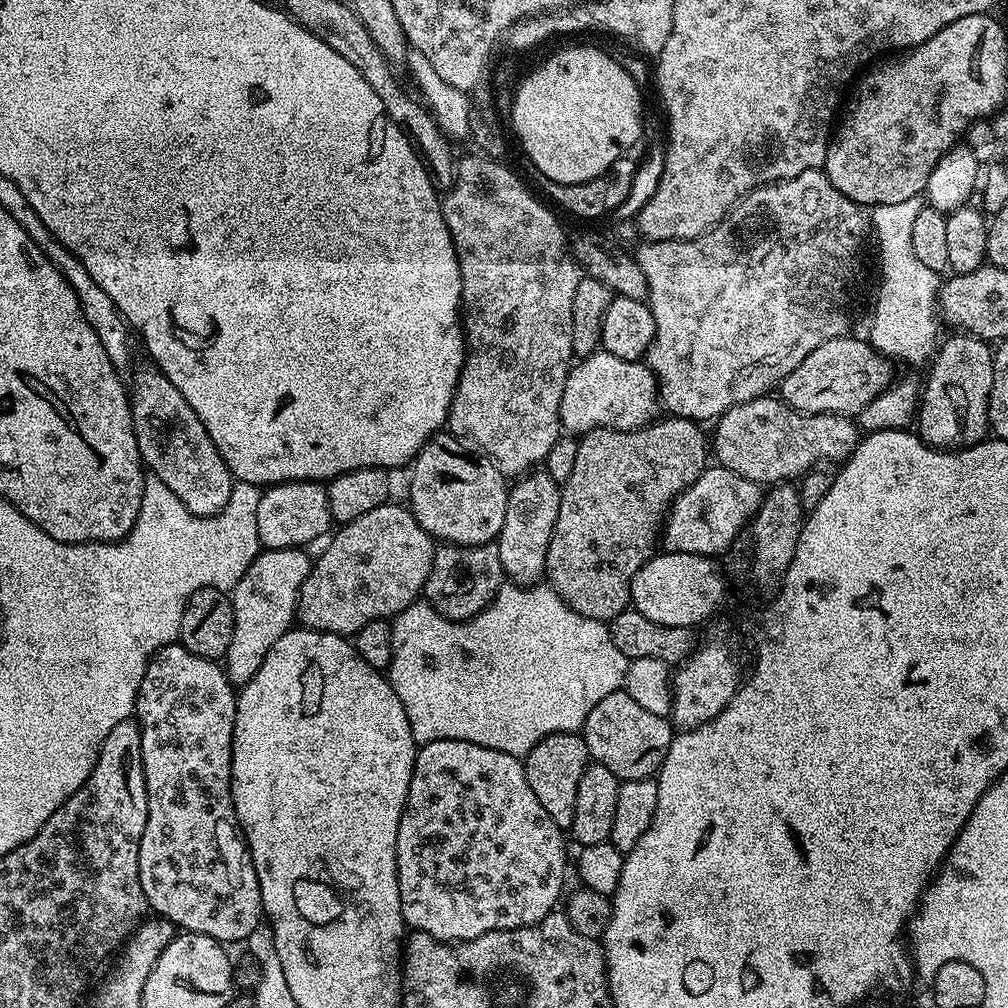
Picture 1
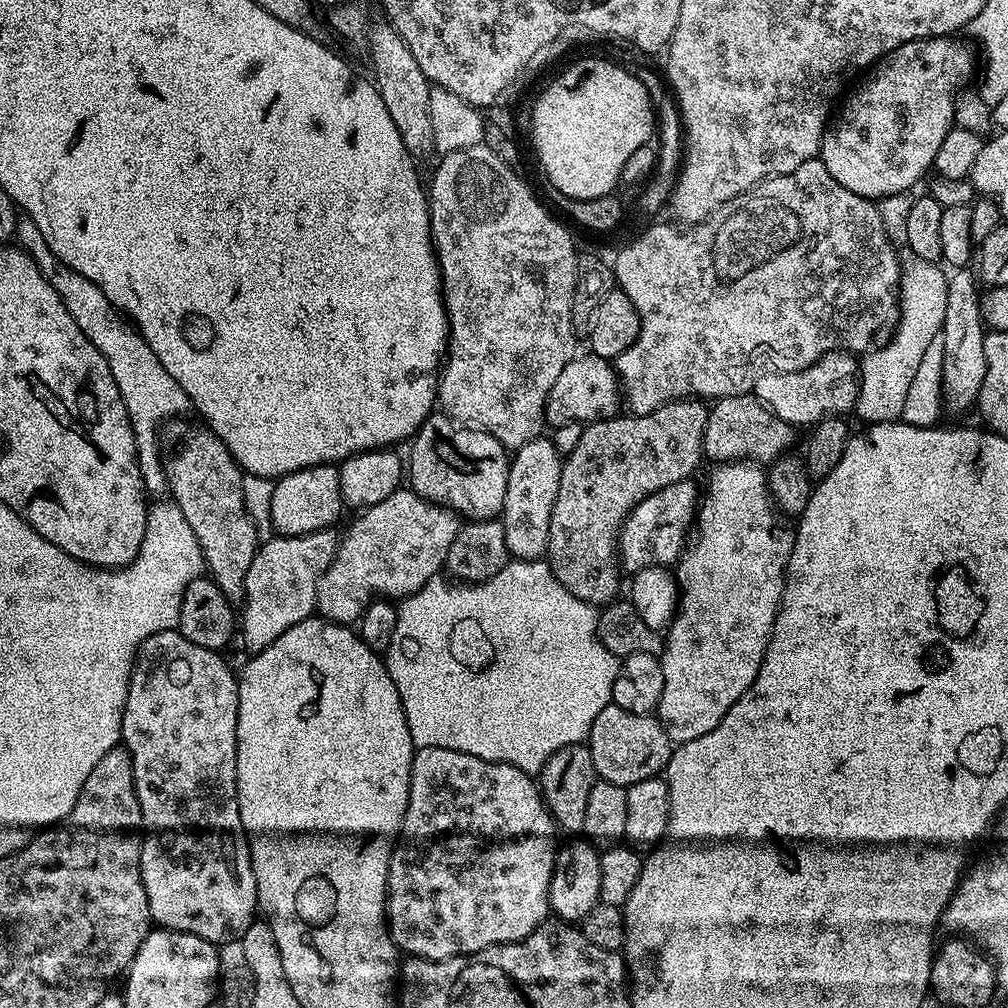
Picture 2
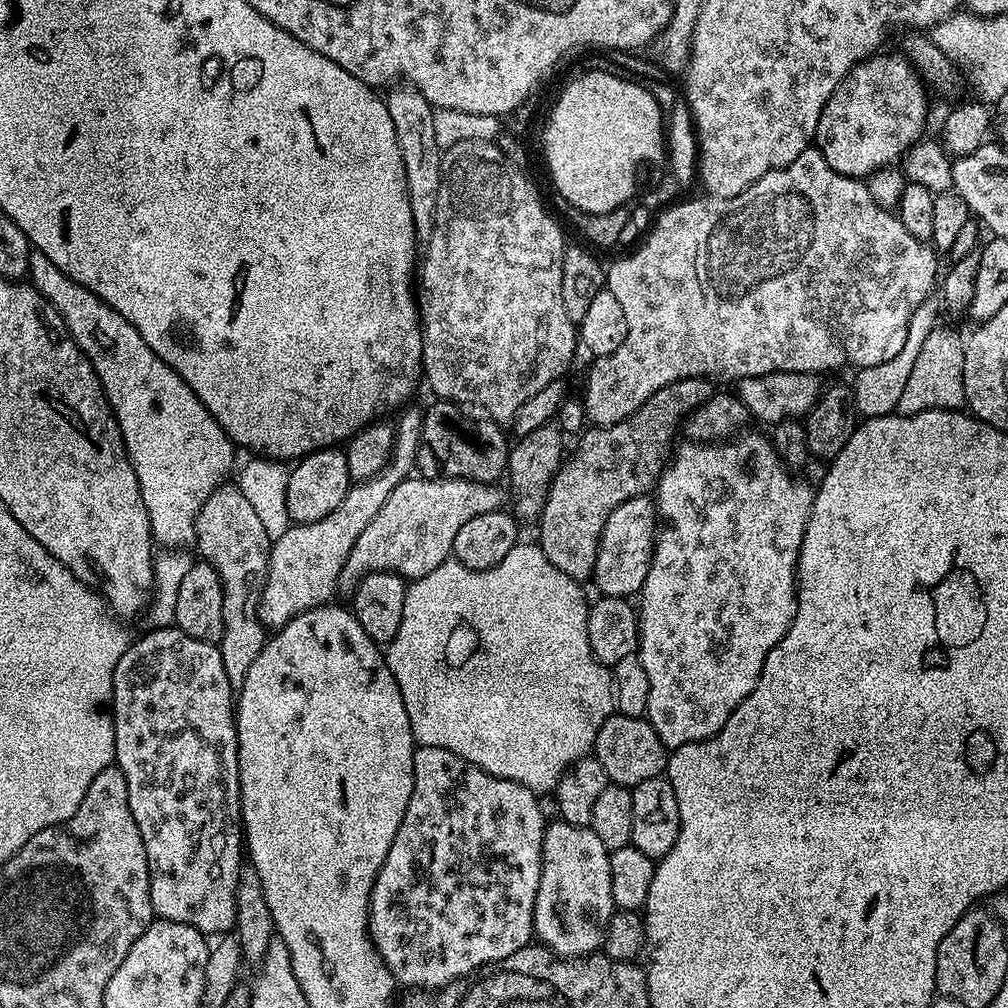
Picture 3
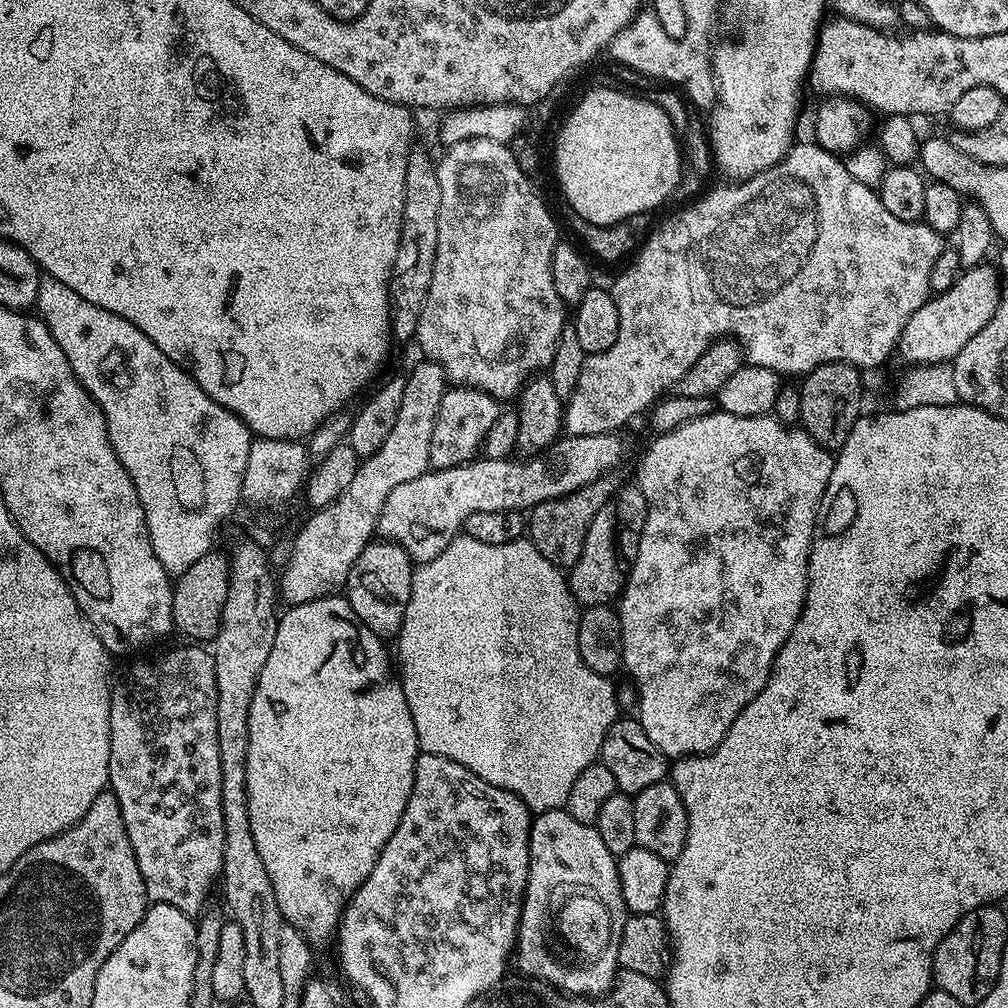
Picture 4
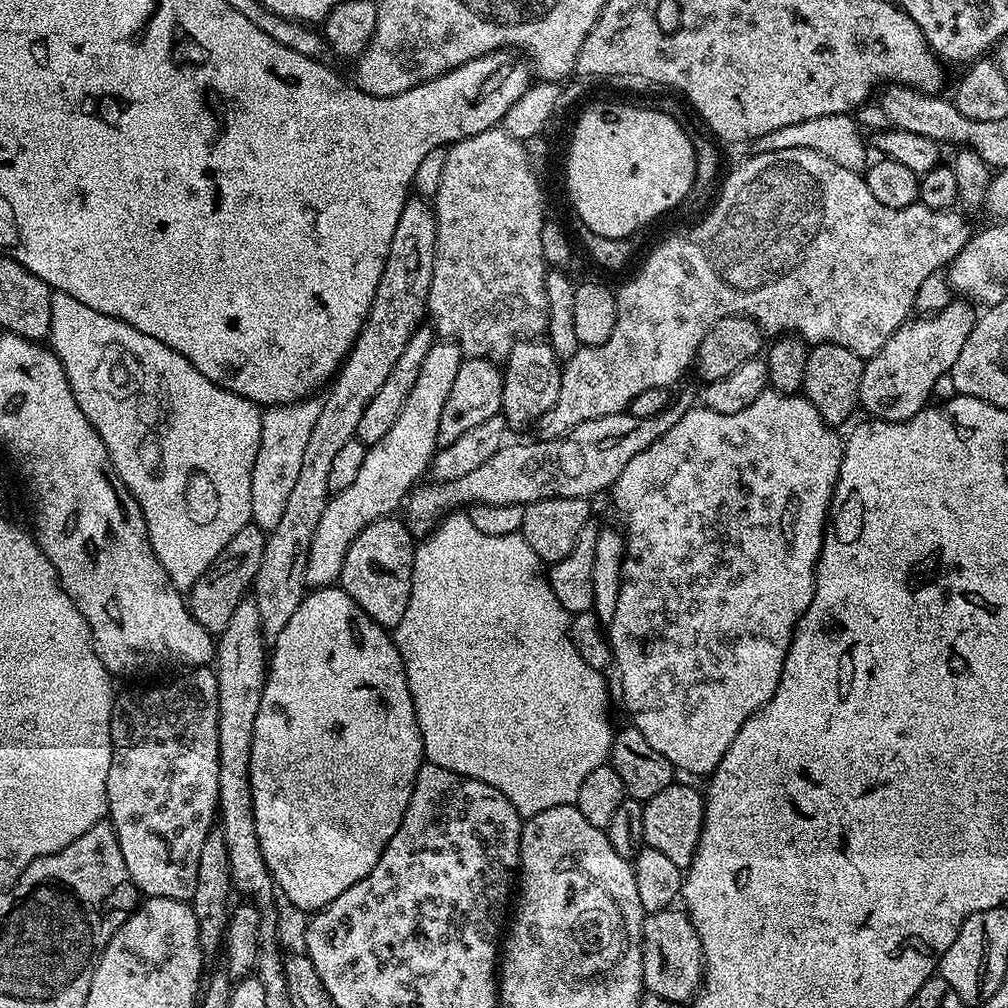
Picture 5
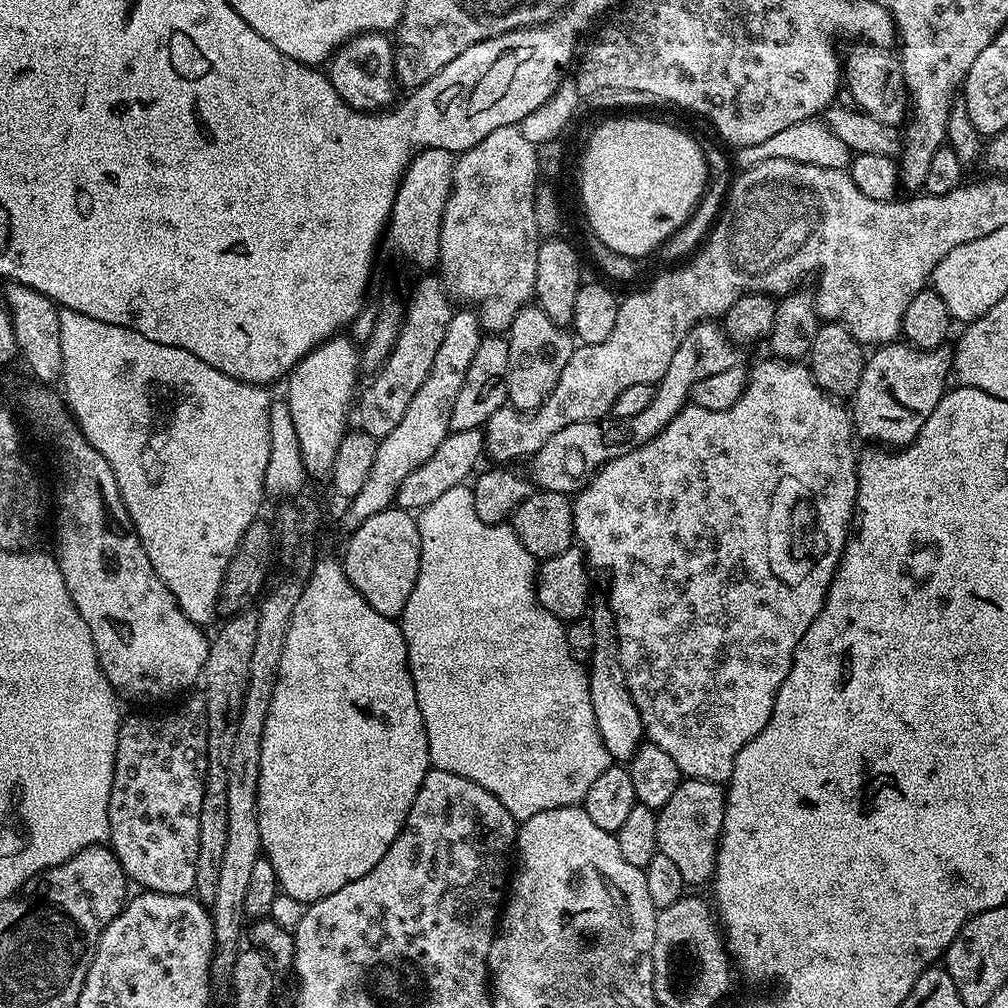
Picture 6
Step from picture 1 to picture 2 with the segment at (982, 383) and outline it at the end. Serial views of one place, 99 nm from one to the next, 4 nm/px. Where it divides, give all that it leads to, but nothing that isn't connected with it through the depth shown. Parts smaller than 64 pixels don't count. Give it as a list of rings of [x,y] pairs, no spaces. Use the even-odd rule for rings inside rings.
[[[967,267],[958,268],[948,276],[946,318],[944,329],[939,334],[945,350],[941,382],[943,407],[948,412],[949,410],[964,412],[971,404],[973,407],[977,403],[982,390],[982,382],[986,376],[986,350],[984,349],[986,328],[984,314],[980,310],[982,288],[978,283],[977,273],[968,271]]]

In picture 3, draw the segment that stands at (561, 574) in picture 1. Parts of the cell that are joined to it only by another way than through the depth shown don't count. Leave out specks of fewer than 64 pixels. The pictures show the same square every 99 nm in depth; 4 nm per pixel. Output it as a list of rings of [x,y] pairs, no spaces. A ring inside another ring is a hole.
[[[706,376],[670,382],[670,386],[662,386],[658,394],[651,396],[622,422],[605,428],[589,427],[579,437],[576,453],[573,456],[571,453],[552,477],[548,497],[538,517],[538,543],[558,571],[577,582],[591,577],[606,518],[614,514],[614,506],[622,506],[622,502],[655,489],[673,451],[672,439],[676,432],[678,436],[678,426],[714,395],[712,384],[713,381]]]

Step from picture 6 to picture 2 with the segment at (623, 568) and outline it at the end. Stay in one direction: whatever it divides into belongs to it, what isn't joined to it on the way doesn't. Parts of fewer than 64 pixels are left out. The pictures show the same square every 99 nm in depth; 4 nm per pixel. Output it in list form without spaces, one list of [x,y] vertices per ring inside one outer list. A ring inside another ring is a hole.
[[[751,460],[720,462],[713,468],[716,469],[709,474],[708,485],[702,488],[698,500],[694,531],[674,565],[678,607],[658,653],[663,675],[658,719],[673,745],[694,742],[694,738],[710,734],[758,678],[780,609],[784,574],[792,553],[794,532],[791,527],[776,524],[778,512],[768,493],[765,469]]]

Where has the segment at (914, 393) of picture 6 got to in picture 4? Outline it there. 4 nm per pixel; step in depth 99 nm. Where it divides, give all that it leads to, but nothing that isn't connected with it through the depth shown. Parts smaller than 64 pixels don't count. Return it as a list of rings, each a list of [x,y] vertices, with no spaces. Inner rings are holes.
[[[990,264],[963,269],[950,290],[935,293],[908,319],[898,345],[898,356],[905,360],[905,365],[947,364],[955,360],[958,350],[994,318],[994,310],[998,310],[1002,299],[1002,281],[999,271]]]

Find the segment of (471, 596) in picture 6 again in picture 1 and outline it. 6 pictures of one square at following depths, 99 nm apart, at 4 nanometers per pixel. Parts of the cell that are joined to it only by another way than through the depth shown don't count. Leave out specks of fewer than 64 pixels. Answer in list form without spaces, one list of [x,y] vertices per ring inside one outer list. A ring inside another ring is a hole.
[[[541,582],[528,587],[505,583],[503,588],[496,591],[496,598],[484,611],[477,614],[473,620],[447,620],[438,610],[434,610],[427,602],[417,602],[406,606],[391,621],[392,625],[392,653],[396,655],[396,668],[389,666],[386,675],[392,681],[398,698],[402,698],[402,706],[406,710],[406,718],[410,722],[412,736],[417,745],[423,746],[439,740],[457,740],[458,742],[474,742],[478,746],[486,746],[490,750],[502,750],[511,756],[521,758],[542,738],[555,732],[579,733],[584,727],[586,718],[606,694],[614,694],[625,687],[625,680],[630,661],[618,646],[614,646],[611,627],[605,621],[586,618],[566,606],[566,602],[547,583]]]

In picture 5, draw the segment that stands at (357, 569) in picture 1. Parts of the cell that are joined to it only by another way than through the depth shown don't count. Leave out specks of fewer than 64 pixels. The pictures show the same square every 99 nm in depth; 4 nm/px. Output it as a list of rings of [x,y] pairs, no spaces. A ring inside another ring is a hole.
[[[684,392],[677,400],[675,397],[662,414],[654,414],[654,418],[634,418],[629,412],[619,412],[582,422],[568,435],[553,440],[541,438],[529,444],[505,443],[490,462],[478,466],[478,470],[470,470],[470,474],[462,474],[450,482],[427,482],[413,488],[406,501],[408,528],[413,537],[423,538],[434,531],[449,512],[470,504],[527,506],[550,498],[592,498],[595,492],[607,493],[616,483],[618,474],[626,470],[626,462],[630,462],[634,454],[646,450],[646,446],[654,446],[654,442],[658,442],[658,438],[662,438],[662,434],[666,434],[666,430],[693,406],[691,394]]]

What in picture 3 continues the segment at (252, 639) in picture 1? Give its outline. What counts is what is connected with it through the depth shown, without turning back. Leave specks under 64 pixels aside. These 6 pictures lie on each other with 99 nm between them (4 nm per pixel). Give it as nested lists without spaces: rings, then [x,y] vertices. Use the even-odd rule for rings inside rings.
[[[405,407],[399,413],[400,420],[395,421],[396,445],[392,451],[392,457],[389,458],[388,464],[383,470],[374,474],[374,478],[353,483],[348,489],[346,498],[342,498],[342,503],[333,512],[326,514],[326,518],[318,518],[318,522],[309,524],[292,524],[286,530],[286,534],[282,534],[282,538],[271,541],[268,549],[268,573],[264,579],[264,589],[260,595],[260,605],[258,606],[258,614],[265,629],[275,630],[286,626],[298,614],[306,614],[306,610],[321,608],[333,599],[332,590],[334,592],[337,589],[340,571],[354,542],[358,542],[358,534],[362,534],[362,530],[366,530],[366,526],[370,523],[370,518],[374,518],[374,514],[378,514],[378,510],[382,510],[382,502],[386,502],[386,498],[390,498],[390,490],[394,490],[394,486],[398,486],[413,475],[424,417],[421,409],[412,407]]]

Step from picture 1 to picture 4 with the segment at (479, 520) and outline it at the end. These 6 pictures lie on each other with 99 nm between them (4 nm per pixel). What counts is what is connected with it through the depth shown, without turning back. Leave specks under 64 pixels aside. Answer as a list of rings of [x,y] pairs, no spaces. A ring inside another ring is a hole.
[[[452,386],[447,389],[434,418],[434,434],[430,434],[430,465],[433,469],[453,468],[477,459],[494,418],[498,418],[501,405],[493,396],[477,388]]]

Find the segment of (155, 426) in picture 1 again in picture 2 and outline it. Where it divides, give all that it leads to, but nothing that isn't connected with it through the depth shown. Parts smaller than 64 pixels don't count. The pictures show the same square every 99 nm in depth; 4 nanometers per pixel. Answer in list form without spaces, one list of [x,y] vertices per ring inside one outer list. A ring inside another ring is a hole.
[[[173,418],[163,425],[162,440],[165,445],[176,448],[176,452],[167,453],[164,460],[164,479],[167,491],[172,491],[171,499],[182,510],[182,518],[190,522],[190,530],[194,530],[194,538],[198,538],[198,546],[204,552],[204,567],[207,575],[226,594],[228,601],[234,606],[244,603],[244,579],[246,570],[250,570],[250,562],[254,562],[254,554],[258,547],[256,527],[252,519],[244,511],[244,478],[245,473],[237,464],[230,450],[209,432],[207,427],[195,428],[186,424],[182,418]]]

